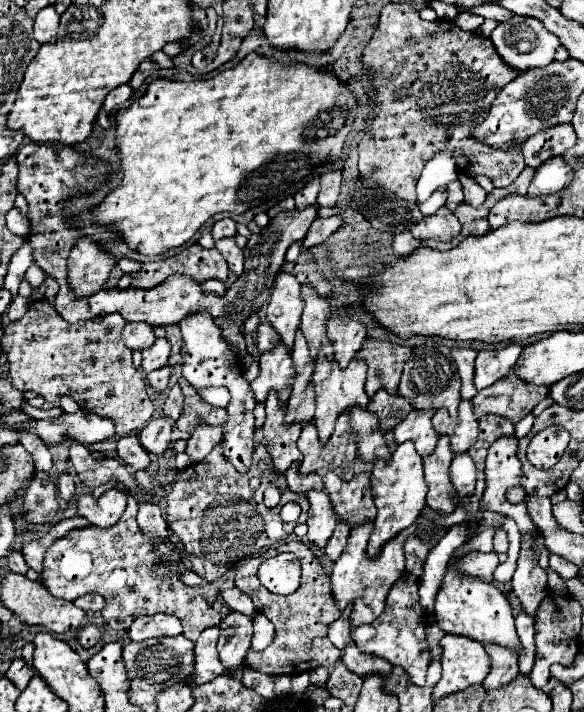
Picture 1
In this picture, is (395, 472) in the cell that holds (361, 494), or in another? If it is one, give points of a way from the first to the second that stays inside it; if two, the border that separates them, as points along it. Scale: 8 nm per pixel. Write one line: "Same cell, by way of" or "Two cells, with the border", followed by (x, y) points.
Two cells, with the border (370, 478), (373, 493), (373, 502), (377, 507), (377, 515), (374, 521)

